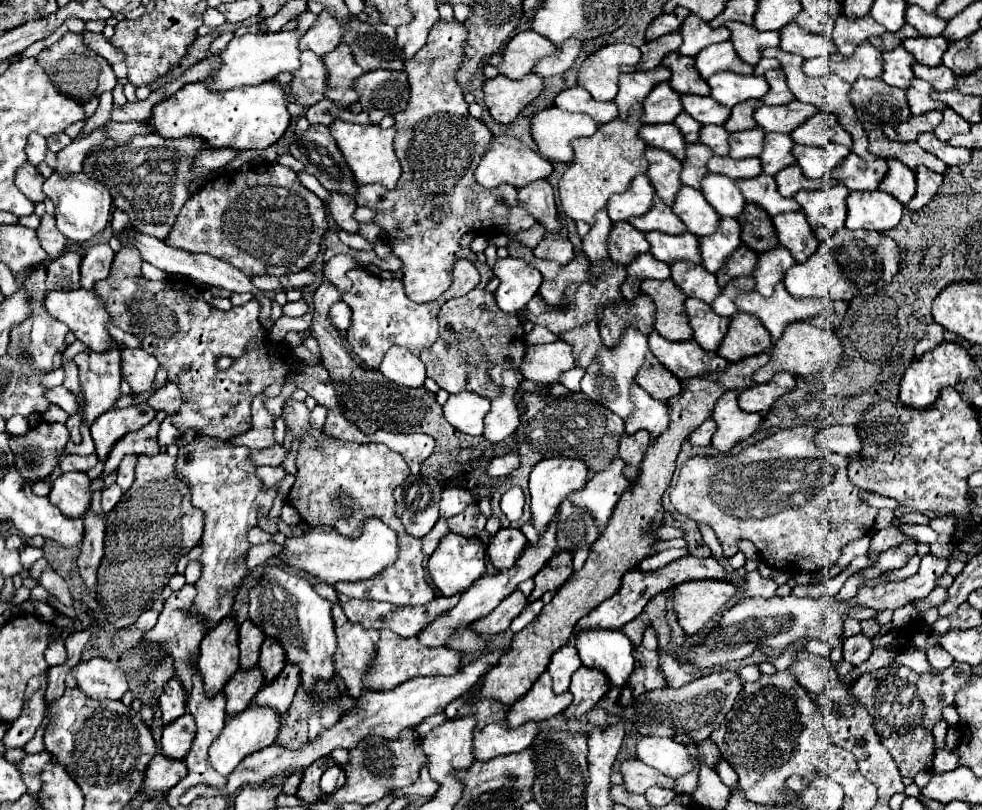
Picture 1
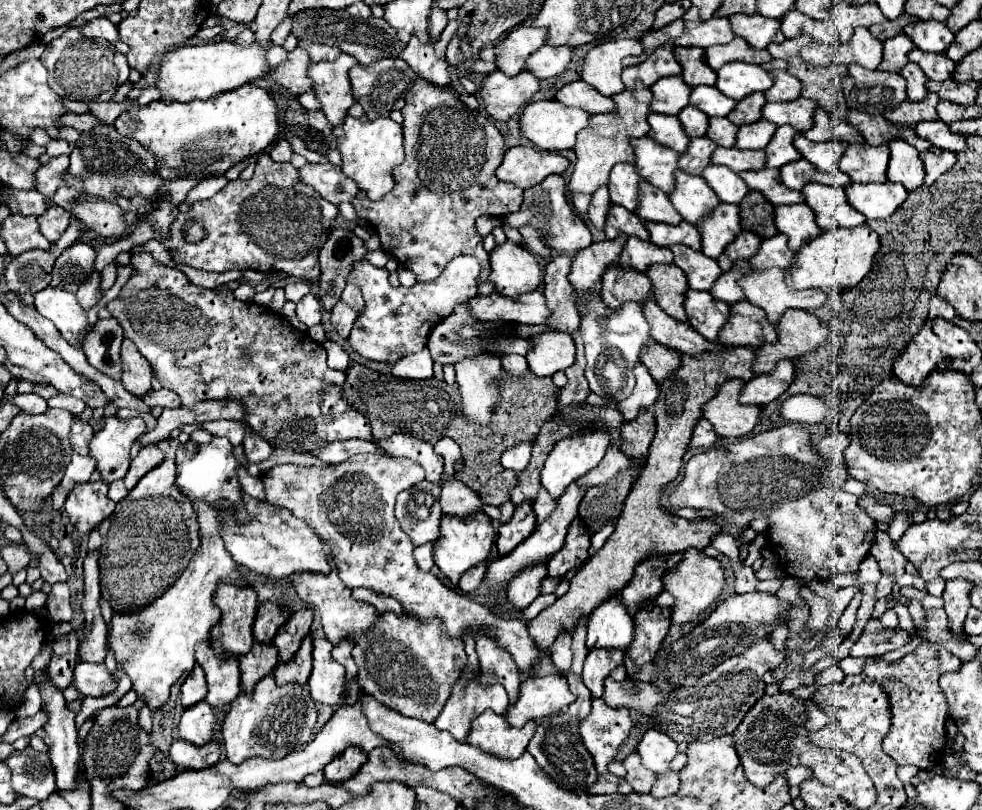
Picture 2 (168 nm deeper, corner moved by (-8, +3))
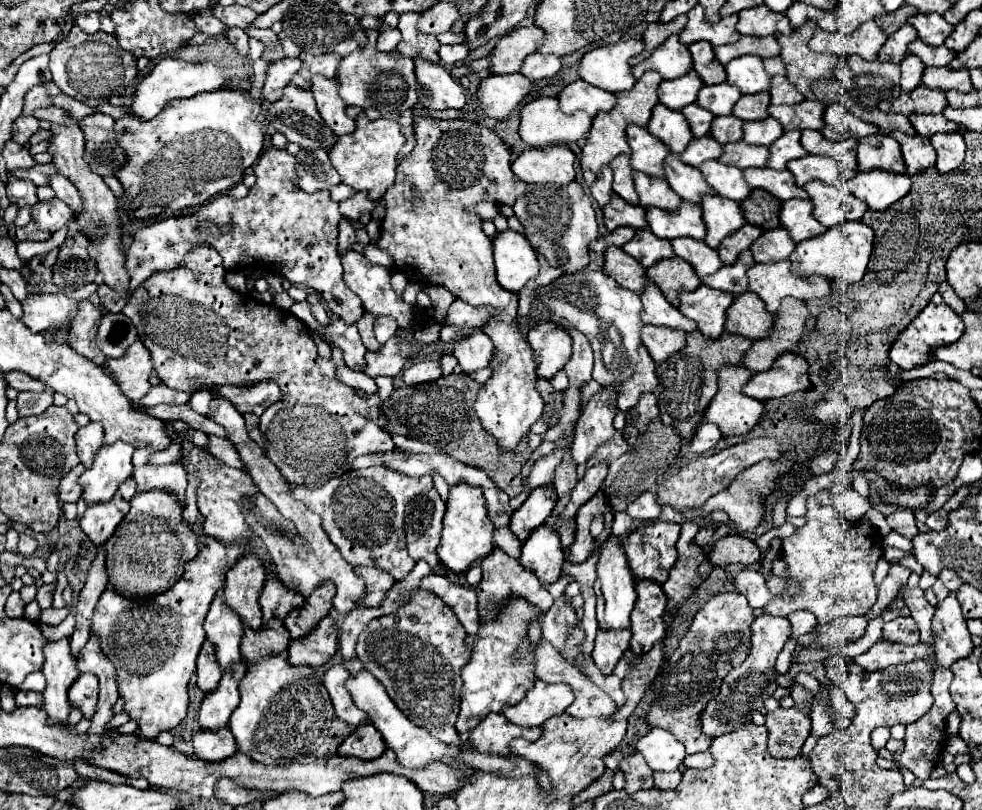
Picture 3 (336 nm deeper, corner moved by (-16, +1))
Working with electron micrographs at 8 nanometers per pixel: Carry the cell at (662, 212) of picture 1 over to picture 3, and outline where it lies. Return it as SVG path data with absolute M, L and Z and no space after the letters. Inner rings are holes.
M640 171L634 173L636 191L640 195L640 205L644 209L648 207L660 207L664 211L678 211L682 205L682 199L668 187L666 179L652 179L650 175L642 175Z

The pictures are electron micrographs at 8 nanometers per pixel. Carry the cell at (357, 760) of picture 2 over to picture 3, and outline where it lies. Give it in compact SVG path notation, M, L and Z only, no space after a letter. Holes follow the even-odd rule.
M360 725L356 731L338 747L340 757L358 757L358 759L376 759L386 749L382 735L372 725Z

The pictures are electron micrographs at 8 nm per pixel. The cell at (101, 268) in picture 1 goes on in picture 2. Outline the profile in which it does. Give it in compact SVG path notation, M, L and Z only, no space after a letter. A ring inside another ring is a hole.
M94 273L88 283L84 283L78 293L76 293L76 299L80 301L80 307L84 307L84 311L90 311L98 299L100 299L100 273Z

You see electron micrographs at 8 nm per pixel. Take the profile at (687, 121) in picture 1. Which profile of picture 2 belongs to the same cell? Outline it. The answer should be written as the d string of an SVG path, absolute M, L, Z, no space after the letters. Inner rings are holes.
M686 105L680 113L678 113L678 119L682 121L688 137L702 137L706 135L706 129L708 129L708 115L702 113L700 109L696 109L694 105Z

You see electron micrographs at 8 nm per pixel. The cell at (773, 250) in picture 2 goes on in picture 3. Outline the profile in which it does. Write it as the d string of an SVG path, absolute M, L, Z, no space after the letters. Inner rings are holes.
M784 227L780 229L772 229L772 231L764 231L760 235L760 239L756 239L756 243L752 243L750 251L754 255L756 263L776 263L776 261L784 261L790 257L790 253L794 251L794 243L788 235L788 231Z

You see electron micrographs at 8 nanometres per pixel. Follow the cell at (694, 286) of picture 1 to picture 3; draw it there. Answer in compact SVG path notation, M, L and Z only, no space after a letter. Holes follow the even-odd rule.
M680 237L680 239L672 241L672 247L678 257L682 257L684 261L688 261L694 267L694 271L700 279L716 273L722 267L718 253L712 251L704 241Z

